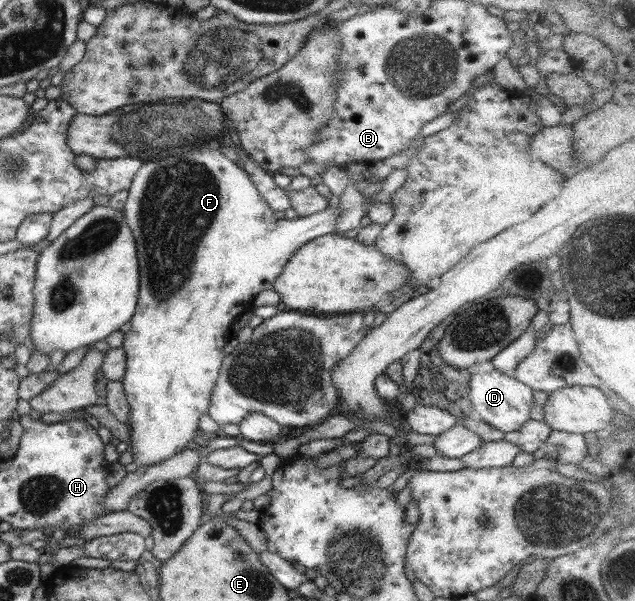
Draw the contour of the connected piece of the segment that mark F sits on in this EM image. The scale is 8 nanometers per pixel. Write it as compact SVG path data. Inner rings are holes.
M207 146L205 152L187 152L183 154L185 148L170 148L165 152L165 156L159 158L159 162L143 163L137 174L133 177L128 197L124 208L122 209L127 226L131 229L131 234L135 239L135 248L137 248L137 258L139 259L139 294L137 310L131 321L131 329L124 333L124 345L127 355L126 373L122 383L131 407L131 447L130 452L133 456L133 462L140 466L153 466L159 462L165 462L167 458L173 458L177 452L188 448L189 443L199 432L200 418L208 412L211 404L212 388L218 379L218 373L221 370L223 359L226 357L223 352L223 346L227 339L234 336L231 330L231 324L237 320L241 314L253 311L252 306L255 296L263 290L272 288L275 279L283 272L285 265L290 258L310 240L333 233L336 230L337 220L341 216L342 207L331 209L327 207L323 212L307 217L297 217L293 220L280 221L273 216L274 210L267 204L267 201L259 194L258 188L251 182L248 174L242 169L241 165L234 163L221 153L218 147Z

